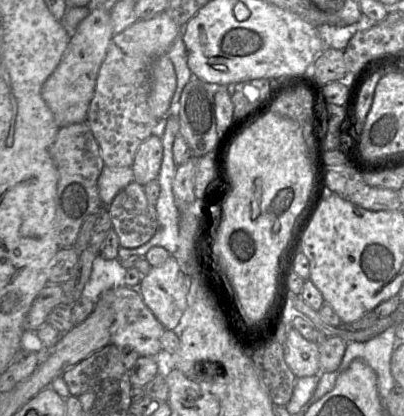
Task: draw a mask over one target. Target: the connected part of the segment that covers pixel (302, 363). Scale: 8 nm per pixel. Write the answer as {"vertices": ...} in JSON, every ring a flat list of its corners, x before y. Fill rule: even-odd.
{"vertices":[[291,327,287,333,285,361,296,376,318,376,320,374,319,346,315,342,305,339,299,331]]}

